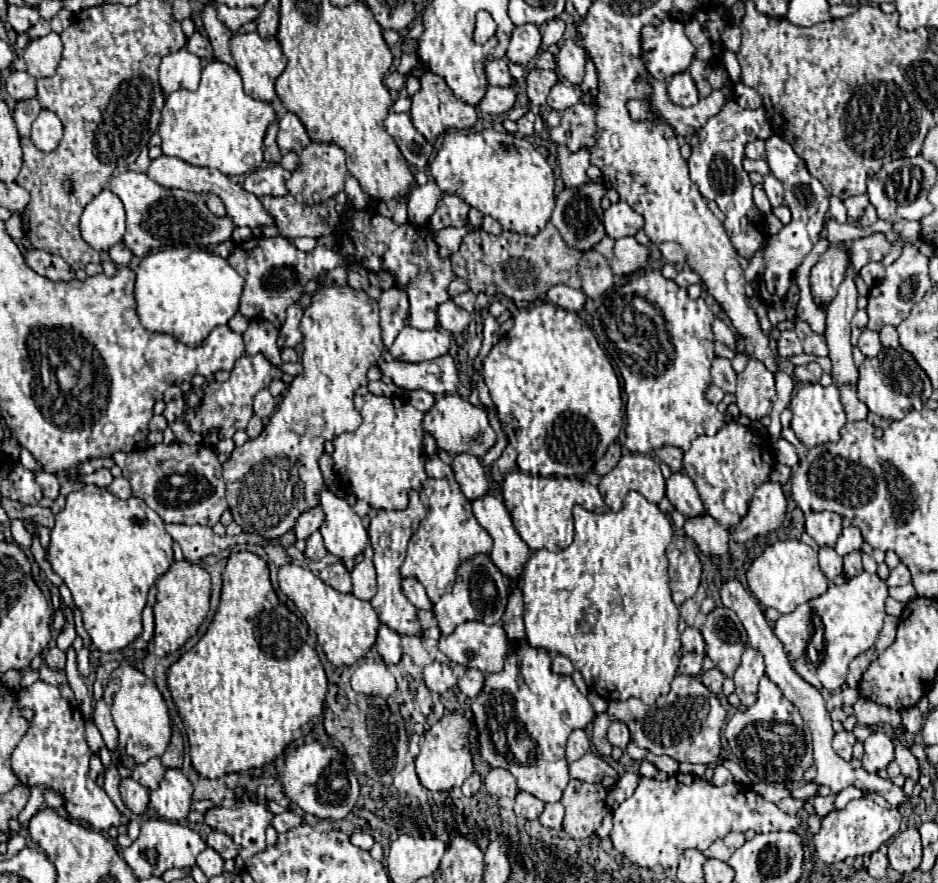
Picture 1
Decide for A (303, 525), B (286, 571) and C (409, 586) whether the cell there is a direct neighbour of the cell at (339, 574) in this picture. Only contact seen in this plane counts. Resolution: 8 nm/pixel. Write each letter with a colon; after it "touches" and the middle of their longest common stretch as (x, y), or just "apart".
A: apart
B: touches (331, 586)
C: apart

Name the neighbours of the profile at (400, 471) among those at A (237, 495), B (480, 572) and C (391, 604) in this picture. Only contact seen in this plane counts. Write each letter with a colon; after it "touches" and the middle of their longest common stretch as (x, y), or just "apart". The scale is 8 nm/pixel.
A: touches (359, 424)
B: apart
C: touches (402, 509)

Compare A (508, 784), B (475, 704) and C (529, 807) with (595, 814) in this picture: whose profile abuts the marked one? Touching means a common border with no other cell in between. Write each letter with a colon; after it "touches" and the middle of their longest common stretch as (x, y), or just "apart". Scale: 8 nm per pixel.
A: apart
B: touches (564, 789)
C: apart

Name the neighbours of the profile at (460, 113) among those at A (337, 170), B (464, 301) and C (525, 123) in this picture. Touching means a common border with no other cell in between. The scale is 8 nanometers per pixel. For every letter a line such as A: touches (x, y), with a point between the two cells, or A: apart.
A: apart
B: apart
C: apart

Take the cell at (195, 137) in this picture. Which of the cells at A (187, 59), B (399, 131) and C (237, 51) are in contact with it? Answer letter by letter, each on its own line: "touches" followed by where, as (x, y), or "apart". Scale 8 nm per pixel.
A: touches (188, 89)
B: apart
C: touches (245, 91)

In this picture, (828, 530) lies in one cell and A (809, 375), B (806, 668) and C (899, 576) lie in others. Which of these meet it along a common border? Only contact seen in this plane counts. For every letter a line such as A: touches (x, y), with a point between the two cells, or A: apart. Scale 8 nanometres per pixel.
A: apart
B: apart
C: apart

